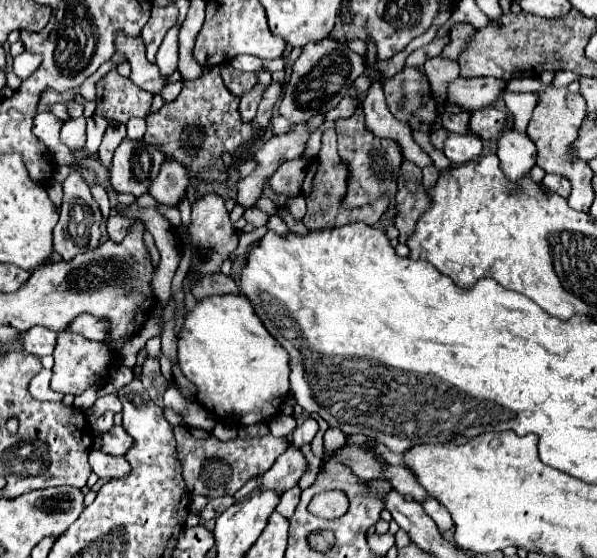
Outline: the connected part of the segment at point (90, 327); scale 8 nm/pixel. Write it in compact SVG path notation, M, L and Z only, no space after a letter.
M81 313L71 325L69 331L81 333L83 337L91 339L91 341L105 341L107 339L107 331L109 331L109 323L103 319L95 319L89 313Z

